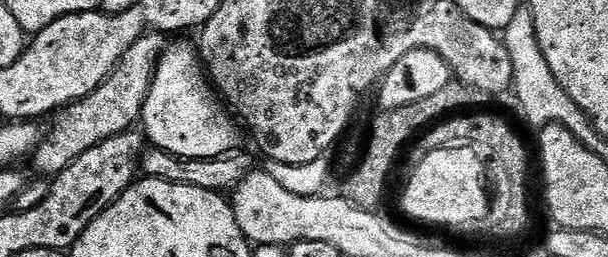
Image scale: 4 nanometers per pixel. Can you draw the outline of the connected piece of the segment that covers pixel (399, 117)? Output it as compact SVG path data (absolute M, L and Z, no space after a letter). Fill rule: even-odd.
M451 81L443 85L439 93L433 94L432 97L423 97L423 101L415 101L415 105L403 105L394 111L381 111L378 119L373 123L373 132L369 135L369 148L366 149L361 164L346 177L340 194L347 202L363 208L364 211L377 211L380 208L381 198L389 187L389 174L392 173L393 166L396 165L397 158L405 147L405 142L407 147L414 136L424 132L430 125L454 113L464 112L466 109L484 108L481 106L485 102L490 102L490 99L491 96L483 89L475 89L460 81Z

